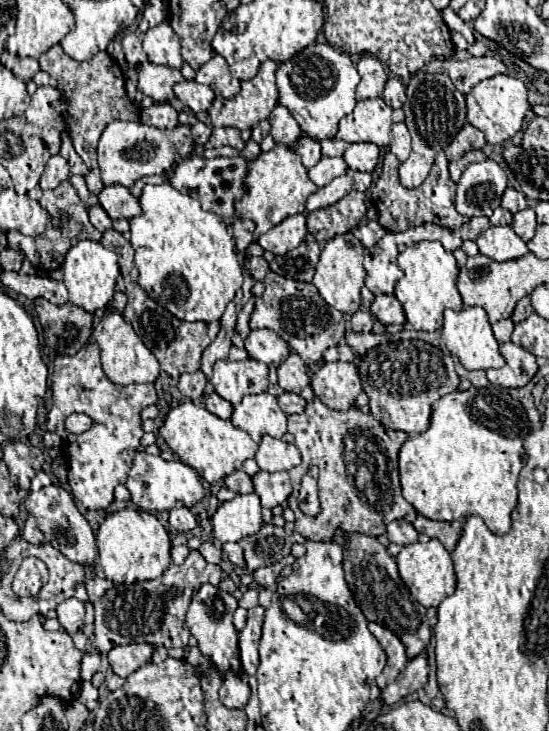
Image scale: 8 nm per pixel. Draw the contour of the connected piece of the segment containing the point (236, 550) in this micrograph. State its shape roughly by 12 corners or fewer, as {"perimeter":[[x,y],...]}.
{"perimeter":[[231,542],[223,544],[227,554],[235,566],[247,568],[243,550],[239,544]]}

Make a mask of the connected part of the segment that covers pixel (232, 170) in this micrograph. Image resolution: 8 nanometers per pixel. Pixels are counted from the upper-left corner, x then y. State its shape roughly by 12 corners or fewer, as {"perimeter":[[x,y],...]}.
{"perimeter":[[183,160],[171,184],[235,220],[247,160]]}

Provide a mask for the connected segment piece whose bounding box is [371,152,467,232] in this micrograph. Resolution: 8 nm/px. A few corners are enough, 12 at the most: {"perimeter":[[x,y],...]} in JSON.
{"perimeter":[[387,152],[371,186],[389,232],[433,222],[459,230],[455,182],[443,152],[419,188],[399,182]]}

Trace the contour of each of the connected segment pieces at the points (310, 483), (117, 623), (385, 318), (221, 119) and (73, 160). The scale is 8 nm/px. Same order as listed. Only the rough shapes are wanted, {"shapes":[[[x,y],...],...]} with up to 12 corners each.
{"shapes":[[[317,468],[303,476],[297,502],[303,514],[319,514]],[[199,550],[155,580],[111,586],[93,646],[185,648],[185,612],[225,576]],[[375,296],[371,314],[385,326],[405,322],[395,296]],[[265,60],[233,98],[217,96],[213,126],[253,128],[277,104],[277,62]],[[71,150],[69,166],[71,174],[85,176],[87,166],[77,156],[75,150]]]}

